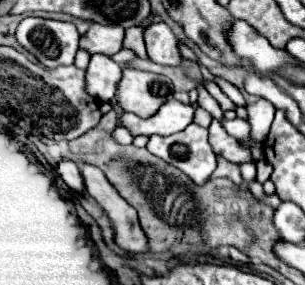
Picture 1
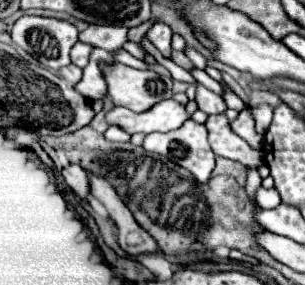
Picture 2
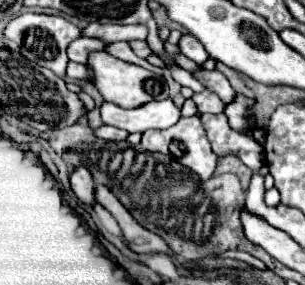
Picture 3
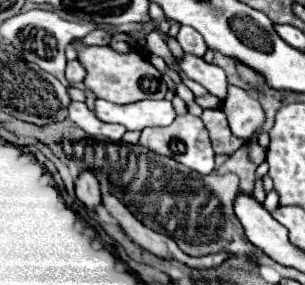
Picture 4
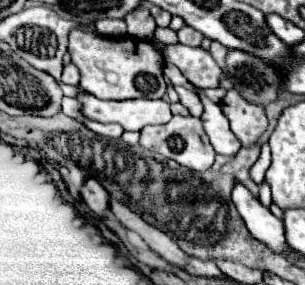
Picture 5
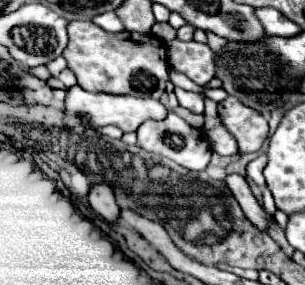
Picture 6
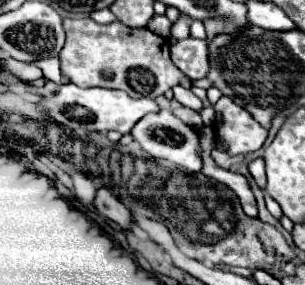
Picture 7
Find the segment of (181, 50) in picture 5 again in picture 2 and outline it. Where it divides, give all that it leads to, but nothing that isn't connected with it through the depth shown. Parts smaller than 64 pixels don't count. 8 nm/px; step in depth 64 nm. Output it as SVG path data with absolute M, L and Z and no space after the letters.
M222 84L222 98L224 98L224 102L228 104L228 108L234 108L234 110L238 110L238 112L244 108L244 102L242 102L228 86L224 86L224 84Z

